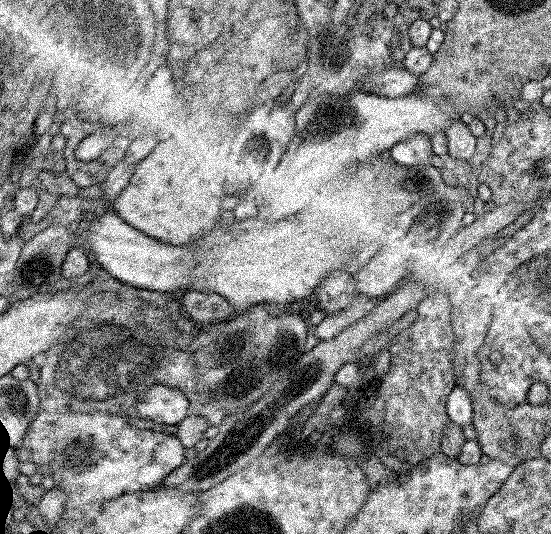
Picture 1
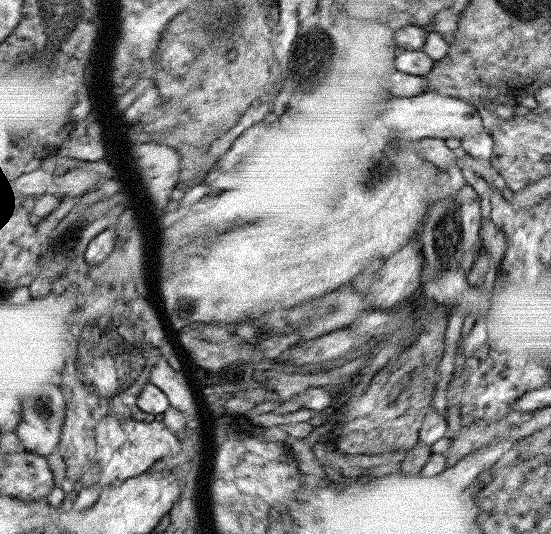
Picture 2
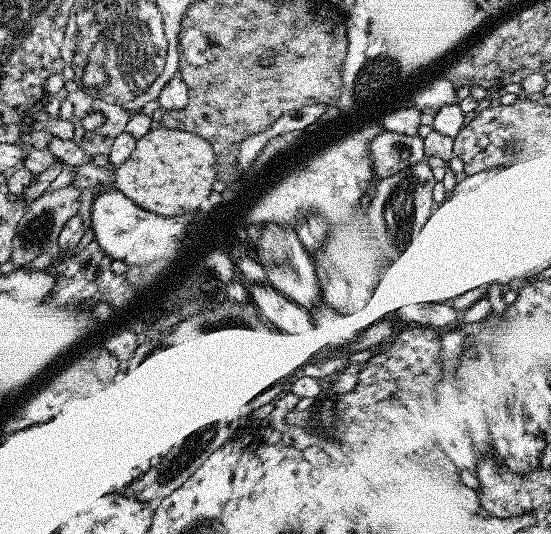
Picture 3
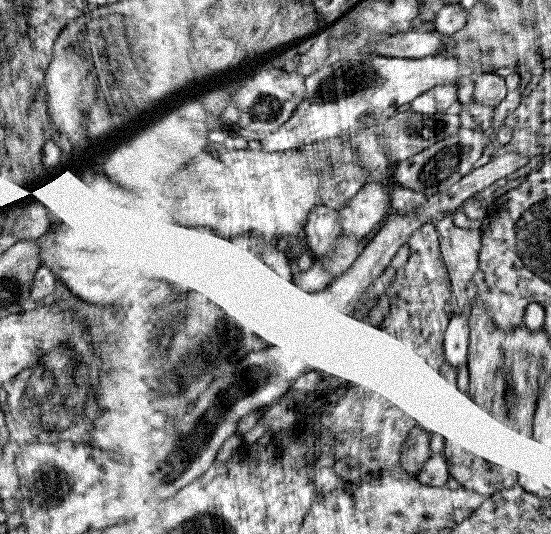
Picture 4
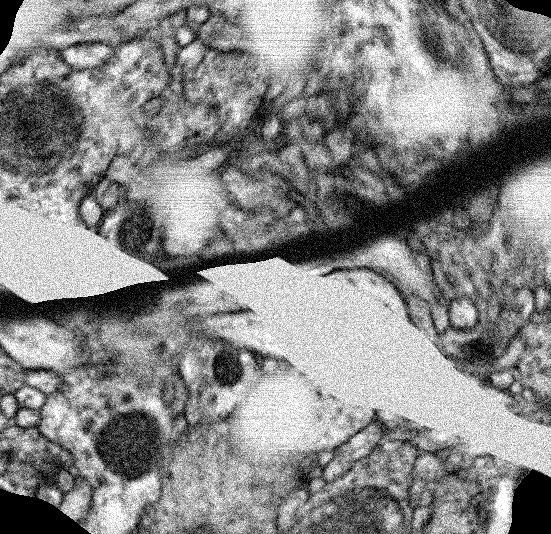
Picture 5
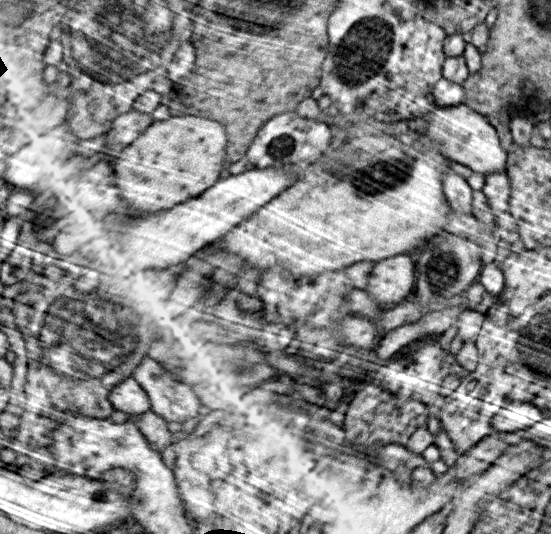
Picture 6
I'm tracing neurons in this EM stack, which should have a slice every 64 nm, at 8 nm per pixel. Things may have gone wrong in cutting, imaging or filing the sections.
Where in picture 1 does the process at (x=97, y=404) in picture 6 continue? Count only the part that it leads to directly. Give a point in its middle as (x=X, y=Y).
(x=97, y=369)

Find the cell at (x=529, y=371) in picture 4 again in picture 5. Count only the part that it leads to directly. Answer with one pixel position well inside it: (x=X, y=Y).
(x=90, y=28)

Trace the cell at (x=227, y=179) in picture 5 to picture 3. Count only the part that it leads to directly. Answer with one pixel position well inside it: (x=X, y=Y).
(x=277, y=311)

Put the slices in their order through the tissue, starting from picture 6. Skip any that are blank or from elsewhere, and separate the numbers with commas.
6, 5, 2, 3, 1, 4

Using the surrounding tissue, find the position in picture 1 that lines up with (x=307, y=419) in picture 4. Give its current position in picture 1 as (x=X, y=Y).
(x=352, y=414)

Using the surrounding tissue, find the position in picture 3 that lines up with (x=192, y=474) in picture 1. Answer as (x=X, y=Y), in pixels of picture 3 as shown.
(x=156, y=480)

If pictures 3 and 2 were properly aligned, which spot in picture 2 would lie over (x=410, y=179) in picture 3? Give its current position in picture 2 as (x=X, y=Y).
(x=456, y=200)

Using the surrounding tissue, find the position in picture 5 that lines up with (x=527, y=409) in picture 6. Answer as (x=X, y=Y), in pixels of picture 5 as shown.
(x=77, y=63)

